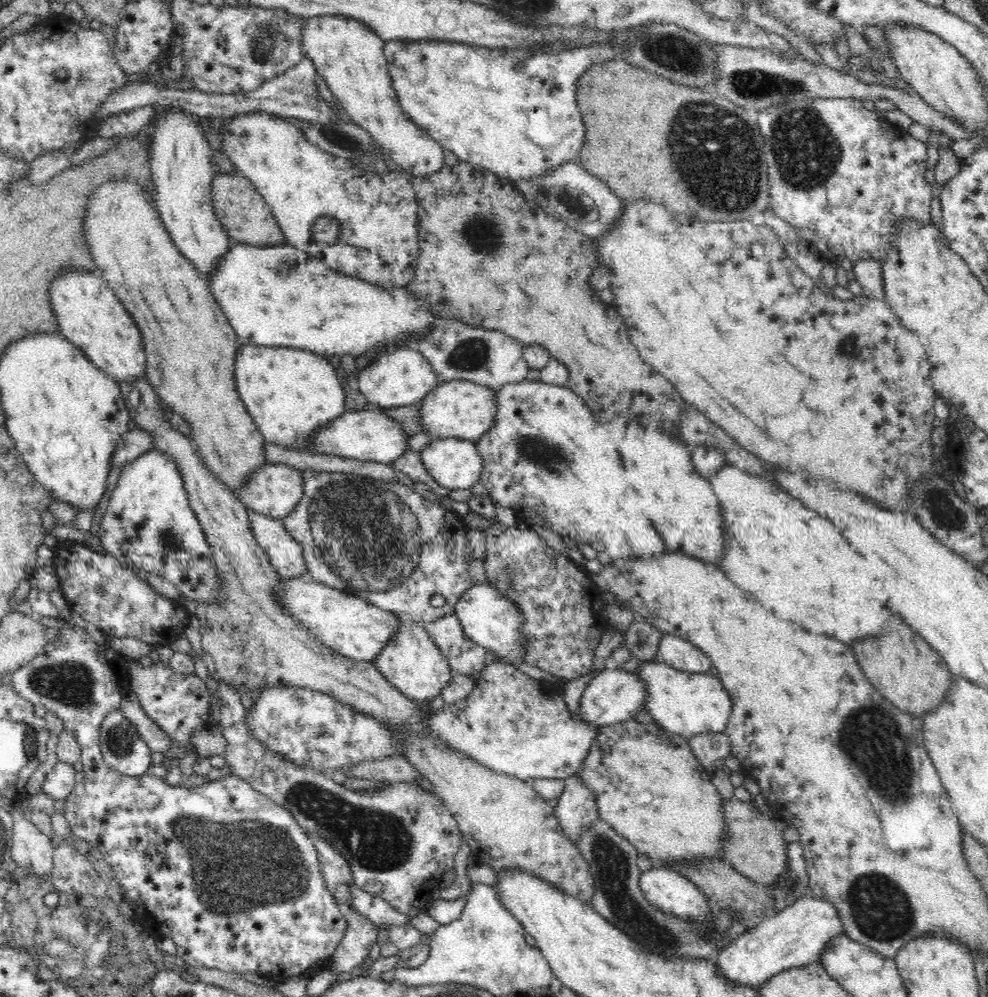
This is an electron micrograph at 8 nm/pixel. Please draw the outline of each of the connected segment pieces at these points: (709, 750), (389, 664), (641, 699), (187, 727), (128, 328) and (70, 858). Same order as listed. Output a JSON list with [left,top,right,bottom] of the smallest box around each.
[[689,733,731,770],[372,616,452,703],[579,665,647,727],[129,662,210,753],[49,270,146,383],[50,844,107,898]]

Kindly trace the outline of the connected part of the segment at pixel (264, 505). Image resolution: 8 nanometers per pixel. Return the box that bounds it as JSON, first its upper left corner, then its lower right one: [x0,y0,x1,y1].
[237,463,304,520]

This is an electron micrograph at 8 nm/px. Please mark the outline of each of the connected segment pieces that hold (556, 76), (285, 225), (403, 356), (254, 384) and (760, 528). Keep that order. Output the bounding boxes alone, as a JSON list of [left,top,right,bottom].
[[383,23,650,183],[222,110,420,288],[358,346,438,408],[234,345,346,453],[712,466,894,645]]

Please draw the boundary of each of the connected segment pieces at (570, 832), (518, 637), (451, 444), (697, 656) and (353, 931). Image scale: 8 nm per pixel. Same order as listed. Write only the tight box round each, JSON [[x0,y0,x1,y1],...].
[[553,774,599,844],[454,581,525,662],[420,438,483,489],[654,633,713,673],[327,909,380,980]]

